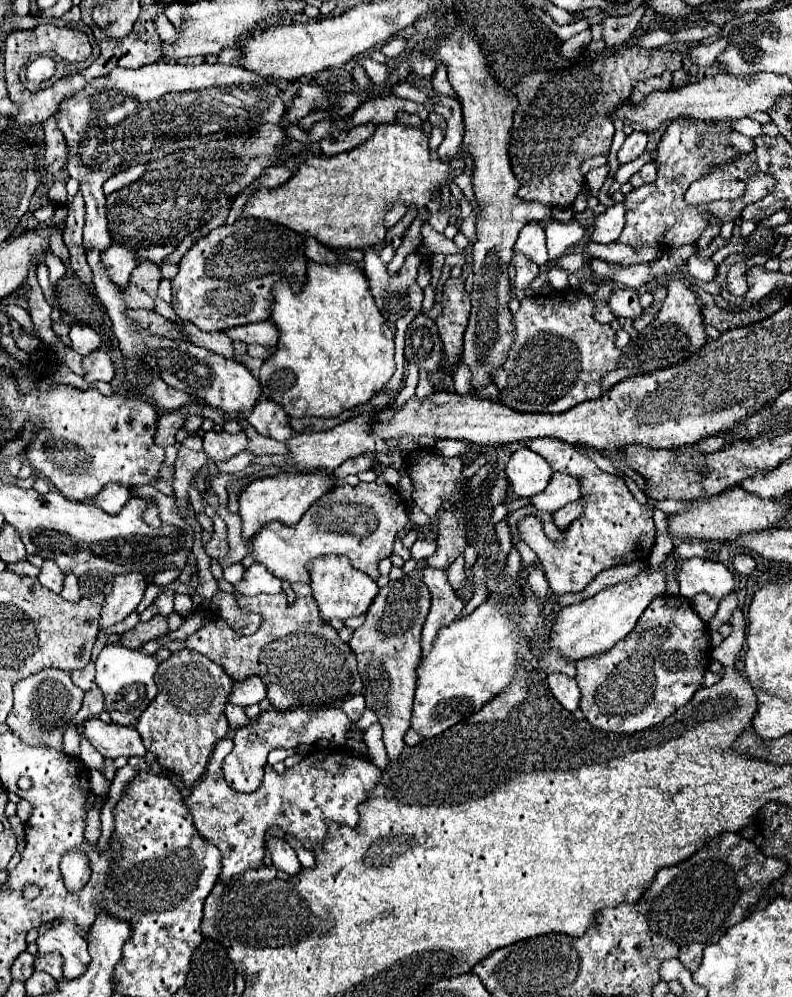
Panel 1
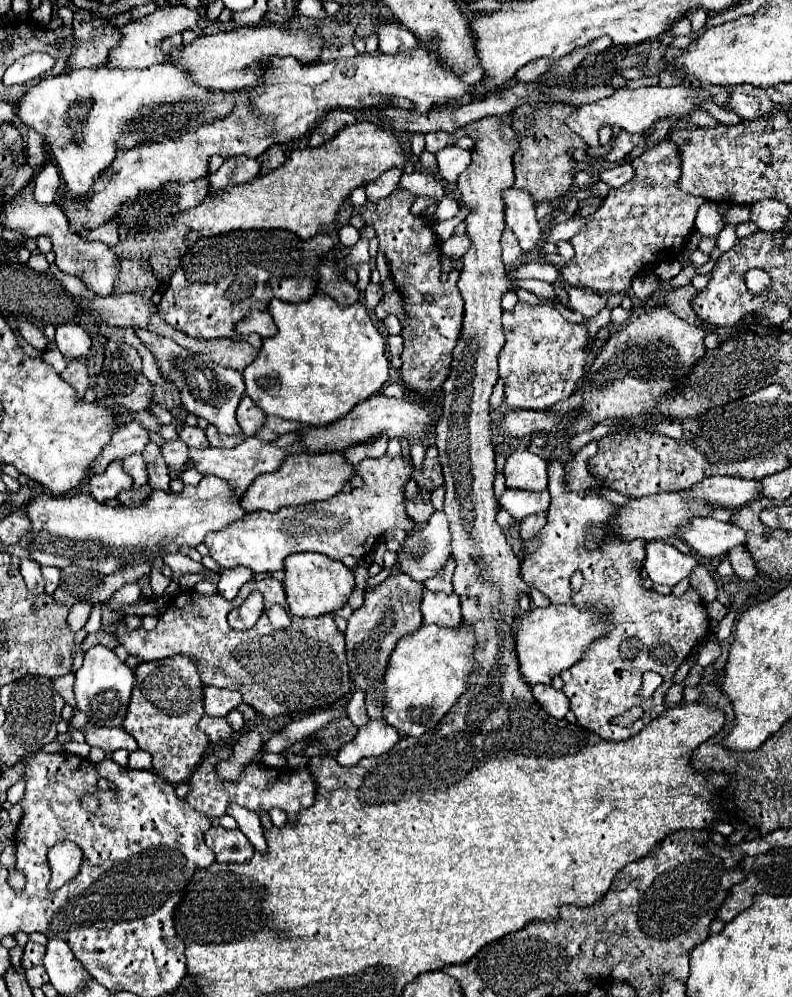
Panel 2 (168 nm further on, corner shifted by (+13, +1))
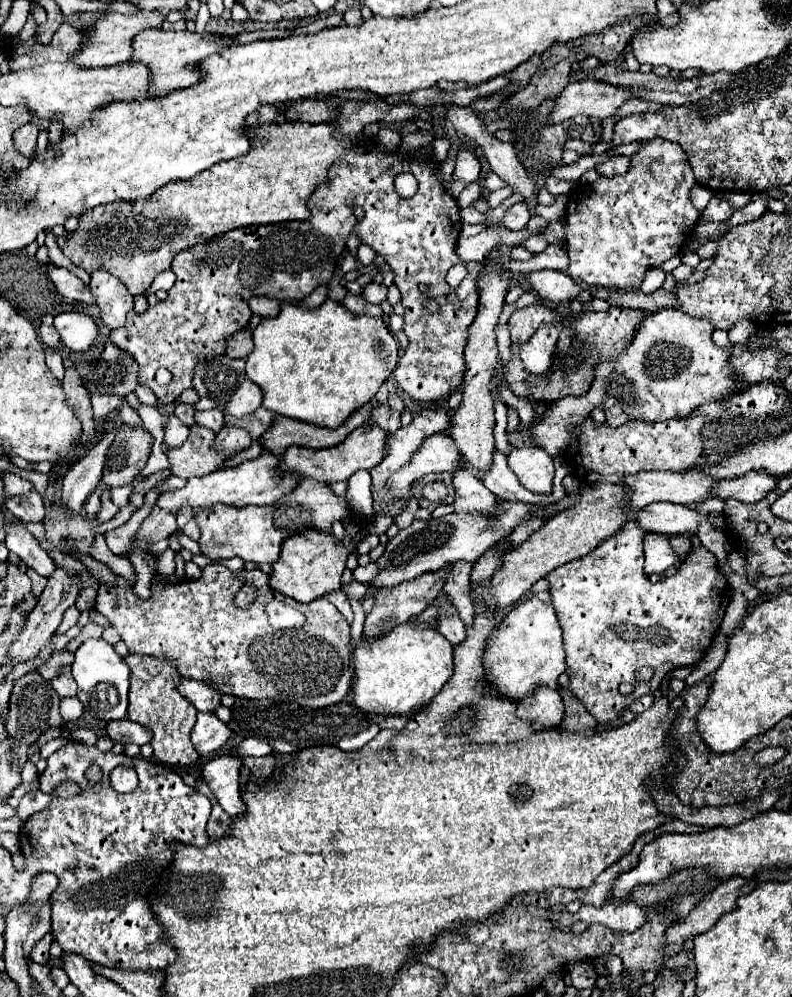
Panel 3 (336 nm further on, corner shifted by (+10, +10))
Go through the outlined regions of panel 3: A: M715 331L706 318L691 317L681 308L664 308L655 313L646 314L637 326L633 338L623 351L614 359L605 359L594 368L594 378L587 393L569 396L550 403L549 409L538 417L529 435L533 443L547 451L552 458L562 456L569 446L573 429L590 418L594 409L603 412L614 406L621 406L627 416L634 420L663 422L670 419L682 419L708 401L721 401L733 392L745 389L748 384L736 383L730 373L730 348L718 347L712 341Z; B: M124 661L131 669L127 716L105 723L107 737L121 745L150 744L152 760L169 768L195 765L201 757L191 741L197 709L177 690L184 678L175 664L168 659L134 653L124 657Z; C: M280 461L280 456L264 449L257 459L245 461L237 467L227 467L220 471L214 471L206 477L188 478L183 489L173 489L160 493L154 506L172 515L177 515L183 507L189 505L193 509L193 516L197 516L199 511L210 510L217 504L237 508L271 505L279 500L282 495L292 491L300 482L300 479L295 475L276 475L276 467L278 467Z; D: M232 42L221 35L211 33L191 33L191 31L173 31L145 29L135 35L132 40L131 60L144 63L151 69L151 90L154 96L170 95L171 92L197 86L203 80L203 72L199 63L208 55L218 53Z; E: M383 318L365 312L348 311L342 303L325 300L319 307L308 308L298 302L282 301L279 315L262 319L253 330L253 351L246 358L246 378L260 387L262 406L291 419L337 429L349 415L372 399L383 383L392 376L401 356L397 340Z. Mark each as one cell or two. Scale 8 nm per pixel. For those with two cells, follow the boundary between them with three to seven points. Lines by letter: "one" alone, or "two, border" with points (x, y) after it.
A: one
B: two, border (126, 718), (128, 717), (134, 722), (138, 722), (150, 731), (150, 743)
C: one
D: one
E: one

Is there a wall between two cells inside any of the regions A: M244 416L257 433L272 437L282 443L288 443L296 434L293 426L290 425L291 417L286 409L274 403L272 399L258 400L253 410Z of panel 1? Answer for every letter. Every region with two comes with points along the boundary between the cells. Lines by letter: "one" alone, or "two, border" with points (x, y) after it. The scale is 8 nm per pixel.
A: one

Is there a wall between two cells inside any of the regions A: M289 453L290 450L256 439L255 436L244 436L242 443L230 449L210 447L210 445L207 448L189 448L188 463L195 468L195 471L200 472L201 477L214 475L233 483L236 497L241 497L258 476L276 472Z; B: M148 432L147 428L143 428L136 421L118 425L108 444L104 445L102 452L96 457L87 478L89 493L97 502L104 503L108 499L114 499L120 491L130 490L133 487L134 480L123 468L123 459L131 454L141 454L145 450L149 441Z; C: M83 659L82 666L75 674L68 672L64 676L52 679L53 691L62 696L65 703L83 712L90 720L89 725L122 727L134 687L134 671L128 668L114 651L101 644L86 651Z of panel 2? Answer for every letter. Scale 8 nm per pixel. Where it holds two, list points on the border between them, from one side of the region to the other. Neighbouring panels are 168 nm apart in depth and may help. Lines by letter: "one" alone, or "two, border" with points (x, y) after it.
A: one
B: two, border (122, 459), (114, 459), (101, 474), (90, 475)
C: two, border (75, 674), (72, 684), (75, 706)

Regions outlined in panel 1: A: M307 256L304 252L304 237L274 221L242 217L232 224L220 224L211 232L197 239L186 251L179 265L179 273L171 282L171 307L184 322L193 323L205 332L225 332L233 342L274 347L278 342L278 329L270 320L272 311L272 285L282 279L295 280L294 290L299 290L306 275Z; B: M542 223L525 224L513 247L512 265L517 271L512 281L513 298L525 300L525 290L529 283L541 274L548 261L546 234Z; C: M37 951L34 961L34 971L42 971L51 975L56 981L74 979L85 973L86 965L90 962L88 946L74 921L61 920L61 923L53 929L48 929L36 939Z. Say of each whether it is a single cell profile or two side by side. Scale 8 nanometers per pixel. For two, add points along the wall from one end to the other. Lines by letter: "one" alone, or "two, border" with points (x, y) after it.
A: two, border (269, 320), (231, 326), (224, 331)
B: two, border (514, 254), (519, 252), (541, 269)
C: two, border (36, 953), (43, 955), (55, 951), (61, 957), (63, 977)

